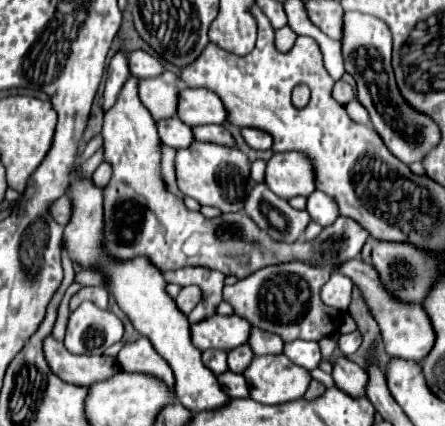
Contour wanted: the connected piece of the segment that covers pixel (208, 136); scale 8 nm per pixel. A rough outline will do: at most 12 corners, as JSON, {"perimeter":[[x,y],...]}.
{"perimeter":[[196,126],[198,142],[236,146],[232,134],[224,126]]}

